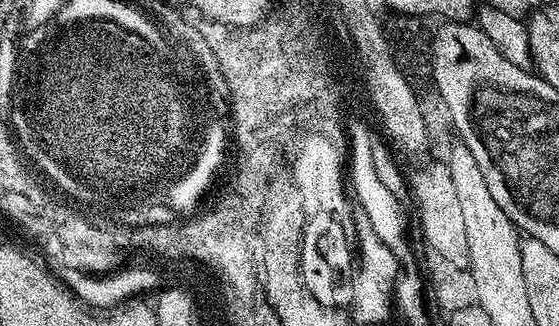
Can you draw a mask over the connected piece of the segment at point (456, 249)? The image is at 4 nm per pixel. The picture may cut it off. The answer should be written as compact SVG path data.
M447 166L419 167L415 172L410 172L409 195L412 200L415 198L415 207L419 210L419 227L423 230L424 241L440 255L442 262L466 268L471 262L469 236L465 234L461 200L457 198L457 189Z

